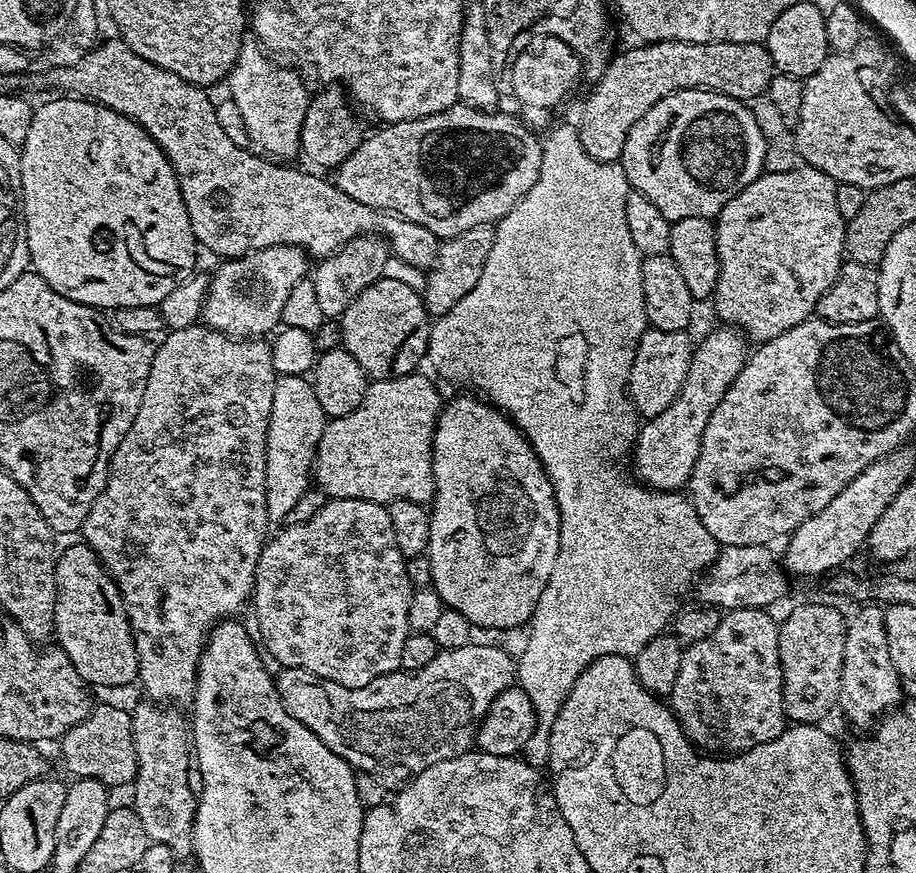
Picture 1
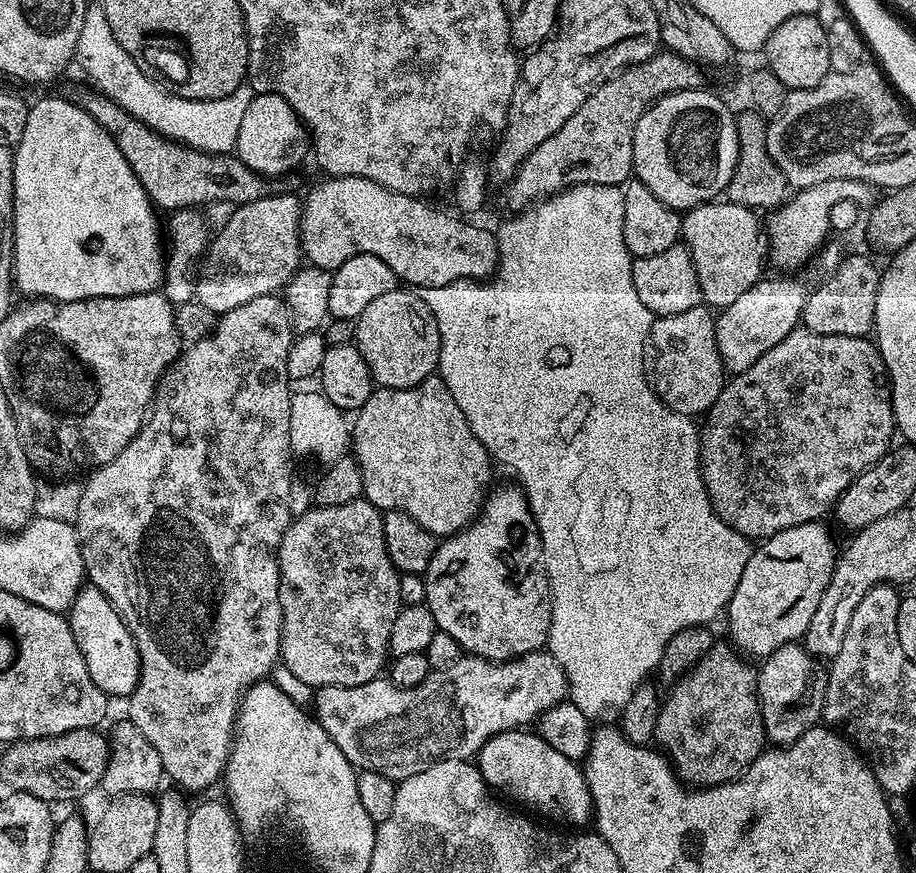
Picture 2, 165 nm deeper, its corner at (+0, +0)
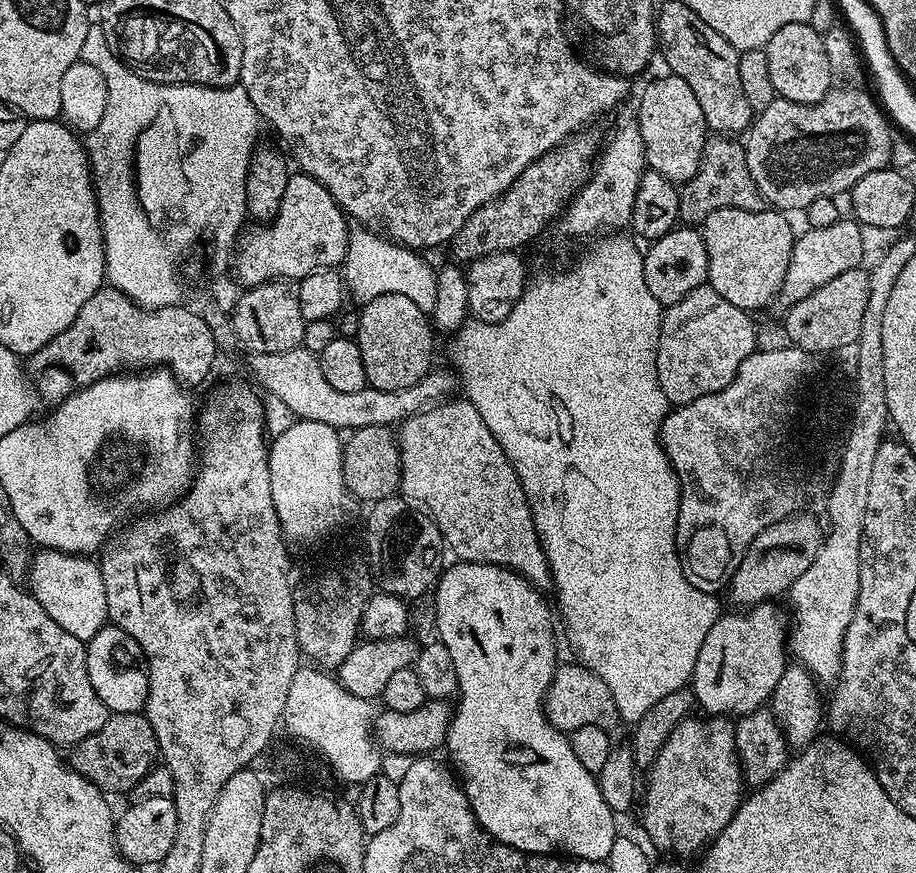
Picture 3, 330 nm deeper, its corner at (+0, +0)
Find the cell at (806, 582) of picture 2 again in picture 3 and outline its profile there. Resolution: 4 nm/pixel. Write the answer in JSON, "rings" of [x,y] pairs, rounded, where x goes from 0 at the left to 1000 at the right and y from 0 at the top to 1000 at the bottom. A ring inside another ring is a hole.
{"rings":[[[840,690],[823,692],[816,700],[799,699],[775,717],[753,780],[760,806],[769,814],[765,817],[777,822],[807,822],[842,803],[845,786],[849,786],[858,764],[858,710],[846,694]]]}

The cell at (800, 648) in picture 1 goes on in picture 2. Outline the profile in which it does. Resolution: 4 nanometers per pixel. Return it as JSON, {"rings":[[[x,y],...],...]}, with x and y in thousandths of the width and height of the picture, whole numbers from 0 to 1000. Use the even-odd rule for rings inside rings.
{"rings":[[[877,737],[859,738],[845,749],[833,753],[825,772],[825,794],[830,801],[832,813],[832,827],[834,828],[834,842],[844,853],[859,855],[869,849],[872,843],[880,841],[880,836],[892,833],[896,828],[900,818],[900,801],[902,800],[902,786],[904,775],[901,766],[895,766],[896,757],[885,751]]]}

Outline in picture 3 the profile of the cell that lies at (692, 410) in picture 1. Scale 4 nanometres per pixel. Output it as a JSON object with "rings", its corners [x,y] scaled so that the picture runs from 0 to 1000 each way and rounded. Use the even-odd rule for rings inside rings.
{"rings":[[[918,250],[910,259],[882,261],[878,267],[868,271],[862,291],[862,305],[858,305],[858,318],[852,329],[850,347],[864,351],[876,346],[893,328],[902,328],[915,314],[924,314],[924,309],[940,306],[943,298],[943,270],[940,258],[930,250]]]}

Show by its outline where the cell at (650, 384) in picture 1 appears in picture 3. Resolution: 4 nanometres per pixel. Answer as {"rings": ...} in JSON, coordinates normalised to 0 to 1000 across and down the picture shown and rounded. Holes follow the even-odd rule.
{"rings":[[[759,330],[745,341],[745,346],[733,349],[724,359],[721,368],[721,386],[716,402],[716,418],[718,419],[718,438],[723,442],[723,451],[727,451],[730,464],[741,465],[752,463],[762,456],[771,456],[771,451],[784,451],[801,438],[810,415],[820,403],[826,402],[825,371],[822,363],[811,357],[806,351],[793,346],[784,332],[774,330]]]}

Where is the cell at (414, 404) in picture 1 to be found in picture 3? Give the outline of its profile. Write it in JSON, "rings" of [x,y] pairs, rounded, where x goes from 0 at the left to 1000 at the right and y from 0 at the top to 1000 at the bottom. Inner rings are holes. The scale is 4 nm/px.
{"rings":[[[490,456],[476,467],[454,473],[434,490],[437,514],[436,562],[442,573],[457,580],[471,591],[483,612],[488,631],[495,638],[513,646],[543,646],[564,655],[583,672],[598,676],[604,672],[603,654],[594,633],[587,607],[570,552],[548,511],[535,497],[535,488],[526,483],[526,474],[517,470],[511,457]]]}

